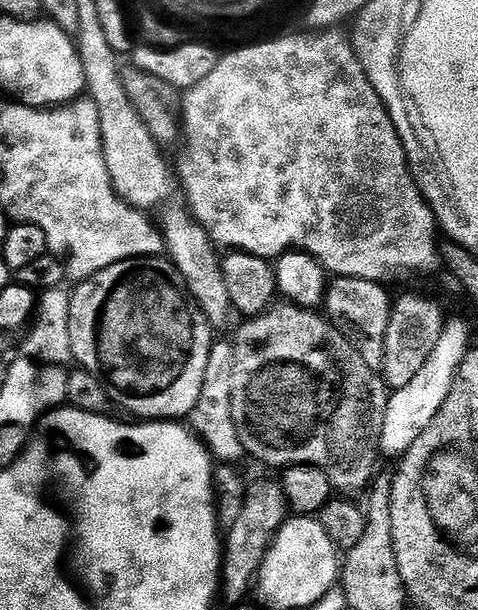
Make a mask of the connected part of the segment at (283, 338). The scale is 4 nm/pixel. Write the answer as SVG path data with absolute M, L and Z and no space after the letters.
M287 301L277 302L275 305L263 311L261 315L253 315L240 327L240 332L236 335L234 342L234 354L238 364L236 372L236 409L238 412L238 422L242 428L243 434L247 436L246 451L249 456L253 455L256 459L261 459L264 463L269 463L272 467L287 469L295 467L296 464L306 466L321 467L329 475L333 488L340 493L352 493L348 491L360 491L371 488L374 480L377 478L376 466L382 462L380 454L380 438L382 437L382 421L386 421L386 405L390 388L384 382L383 374L379 370L366 365L362 359L362 354L351 344L332 323L319 310L300 307L296 303Z

